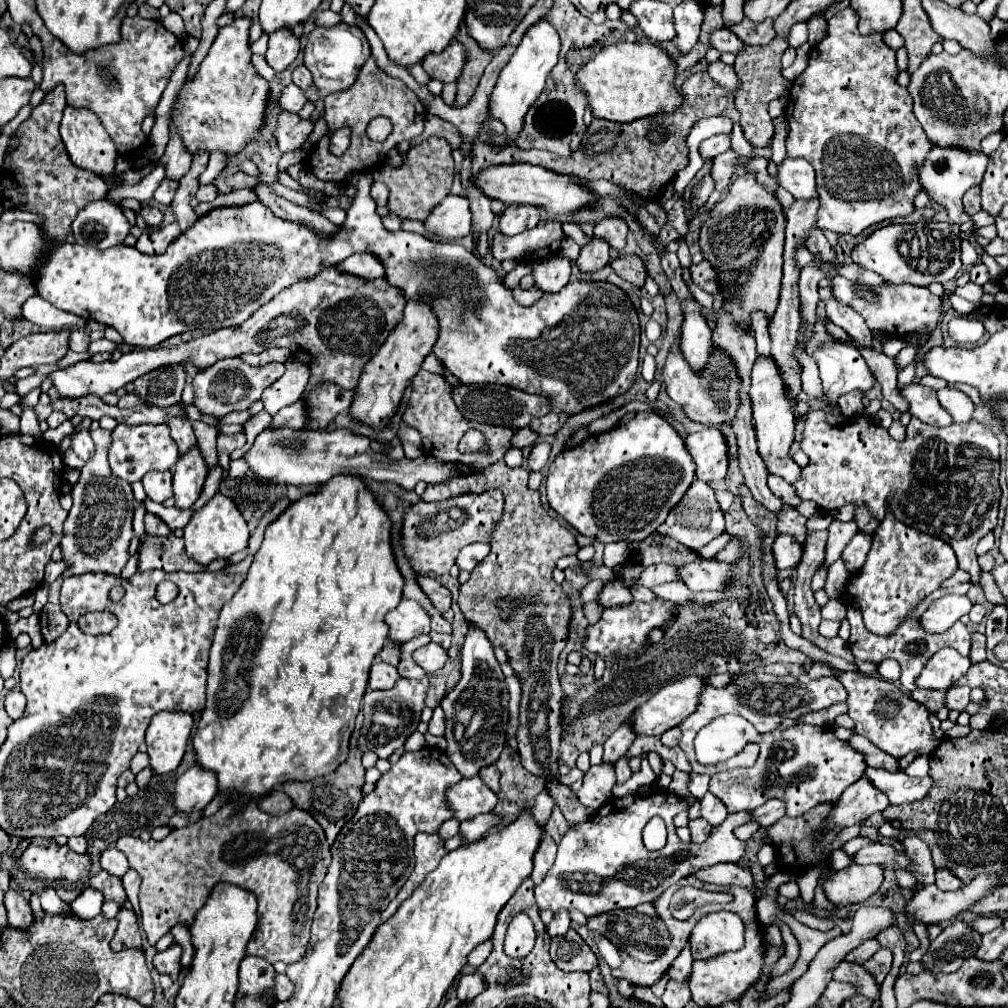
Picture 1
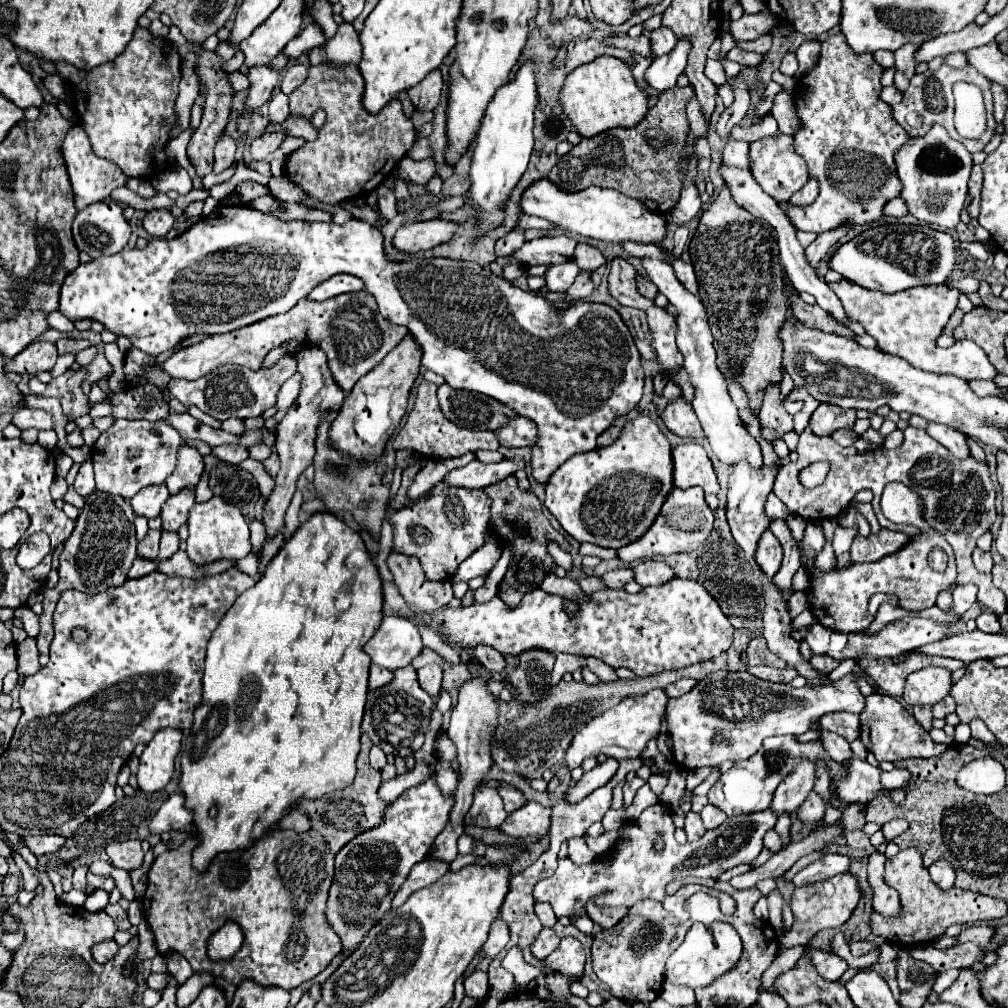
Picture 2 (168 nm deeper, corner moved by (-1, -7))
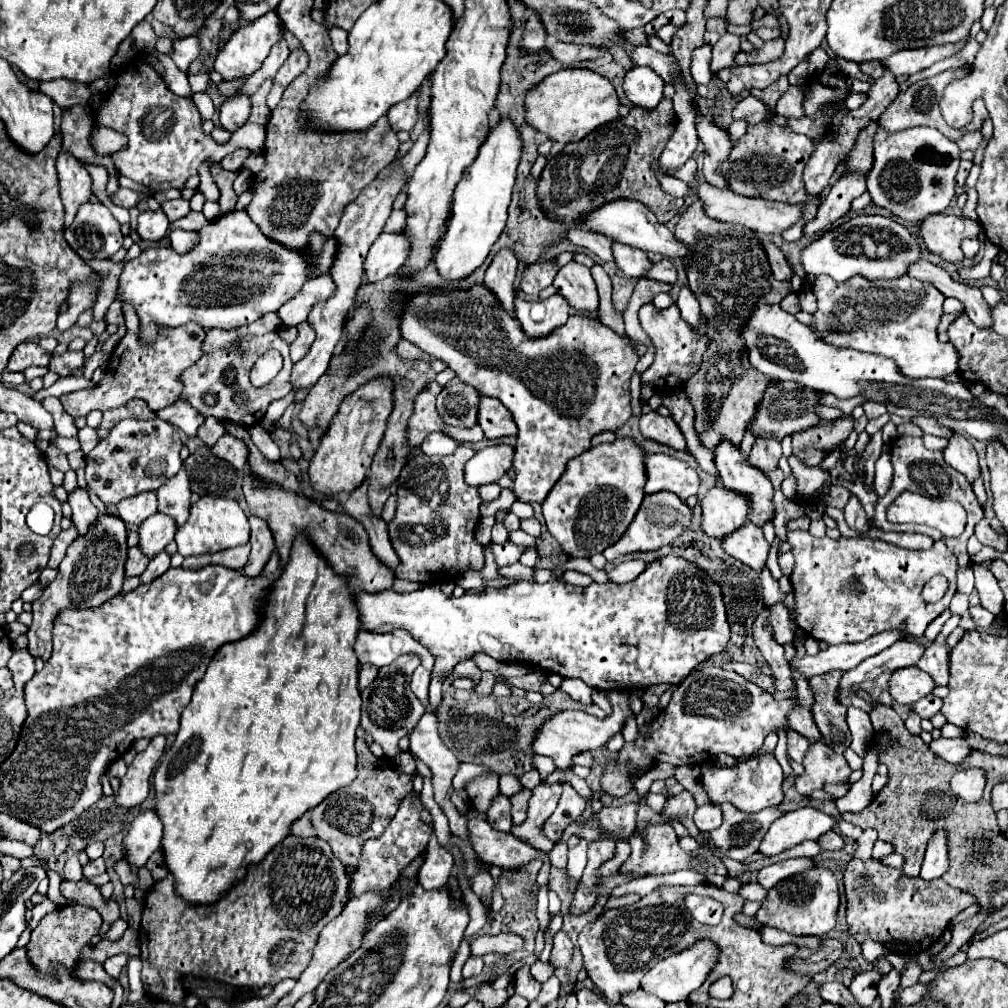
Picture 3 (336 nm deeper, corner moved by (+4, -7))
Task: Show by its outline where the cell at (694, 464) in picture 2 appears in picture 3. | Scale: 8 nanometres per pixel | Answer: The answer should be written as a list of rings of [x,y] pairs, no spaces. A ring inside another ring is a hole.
[[[669,454],[647,456],[647,494],[669,490],[687,500],[689,496],[699,492],[699,484],[699,474],[687,462]]]

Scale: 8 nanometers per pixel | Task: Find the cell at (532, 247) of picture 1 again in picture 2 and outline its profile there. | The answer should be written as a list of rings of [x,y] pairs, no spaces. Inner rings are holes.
[[[544,236],[532,242],[526,242],[520,250],[514,252],[514,258],[522,266],[536,264],[562,264],[564,260],[574,260],[576,240],[570,236]]]

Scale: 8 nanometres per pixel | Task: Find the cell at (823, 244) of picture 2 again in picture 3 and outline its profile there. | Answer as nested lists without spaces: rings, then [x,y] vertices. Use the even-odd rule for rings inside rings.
[[[841,176],[835,186],[831,188],[831,192],[827,194],[827,198],[819,204],[817,216],[815,220],[809,220],[803,226],[805,236],[809,238],[819,238],[823,236],[827,230],[831,230],[833,226],[841,224],[841,220],[849,214],[851,210],[851,202],[861,196],[867,190],[865,184],[865,176]]]

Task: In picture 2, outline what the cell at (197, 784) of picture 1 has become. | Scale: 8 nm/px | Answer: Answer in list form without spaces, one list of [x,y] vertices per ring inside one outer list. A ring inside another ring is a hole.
[[[176,792],[152,816],[148,830],[150,830],[150,834],[184,830],[190,822],[192,822],[192,812],[188,808],[184,808],[184,796],[180,792]]]

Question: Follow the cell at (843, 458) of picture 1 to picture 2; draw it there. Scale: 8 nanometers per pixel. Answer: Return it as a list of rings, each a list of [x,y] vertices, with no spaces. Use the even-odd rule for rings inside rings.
[[[908,426],[904,430],[904,442],[900,448],[886,450],[880,446],[866,454],[856,452],[852,446],[842,448],[830,436],[816,436],[810,432],[810,428],[806,428],[800,434],[796,452],[798,452],[798,462],[784,464],[774,482],[774,494],[788,506],[792,514],[806,518],[808,522],[822,520],[822,518],[834,518],[840,514],[840,510],[844,510],[850,504],[850,500],[860,490],[868,488],[874,492],[872,506],[874,506],[880,526],[892,530],[892,522],[888,522],[880,510],[880,496],[888,482],[902,482],[924,498],[930,526],[936,528],[954,548],[956,564],[958,564],[958,584],[968,584],[968,582],[976,584],[980,604],[984,604],[988,610],[992,610],[998,616],[1006,612],[1004,592],[1000,592],[994,586],[992,574],[982,574],[972,562],[972,550],[976,548],[978,536],[990,530],[992,522],[996,520],[996,512],[994,512],[996,494],[992,488],[988,464],[976,462],[972,456],[968,460],[954,458],[952,452],[948,452],[940,442],[932,440],[924,430],[918,430],[914,426]],[[818,460],[828,460],[832,464],[830,472],[820,486],[804,488],[798,480],[798,472]]]

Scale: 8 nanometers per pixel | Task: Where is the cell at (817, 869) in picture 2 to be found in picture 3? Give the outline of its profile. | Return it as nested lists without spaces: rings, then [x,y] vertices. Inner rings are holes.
[[[793,858],[793,860],[781,860],[781,862],[775,862],[771,866],[765,866],[759,870],[759,884],[763,888],[773,888],[775,884],[779,884],[781,880],[787,880],[789,876],[793,874],[799,874],[799,872],[805,872],[805,870],[811,870],[815,868],[817,862],[813,858]]]

